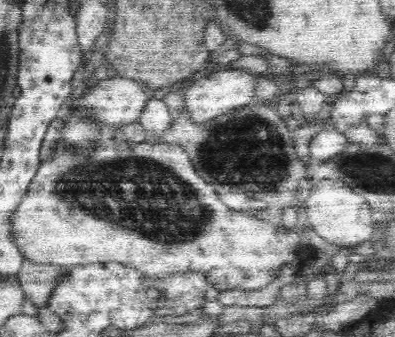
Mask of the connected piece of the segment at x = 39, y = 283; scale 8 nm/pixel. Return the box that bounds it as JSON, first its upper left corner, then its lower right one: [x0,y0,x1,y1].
[16,259,70,308]

